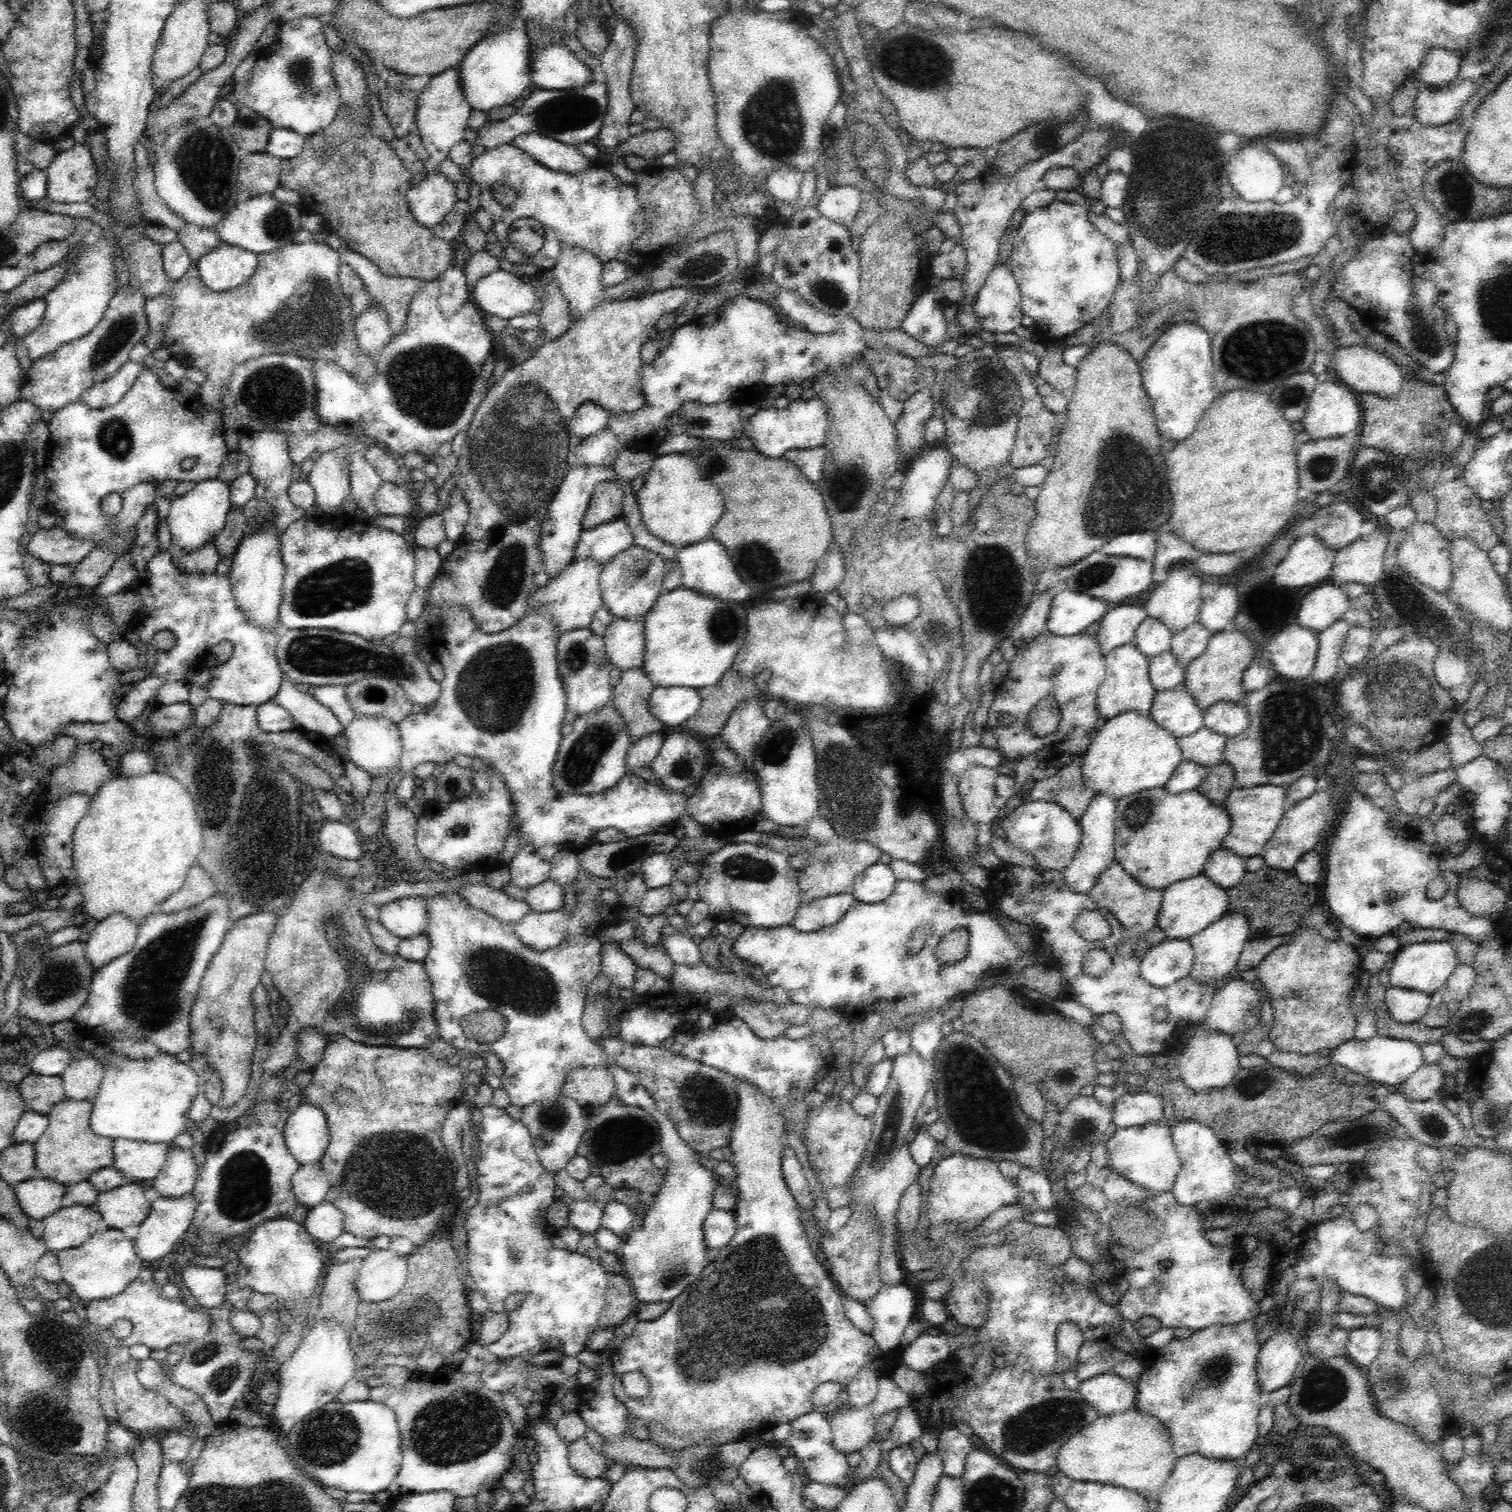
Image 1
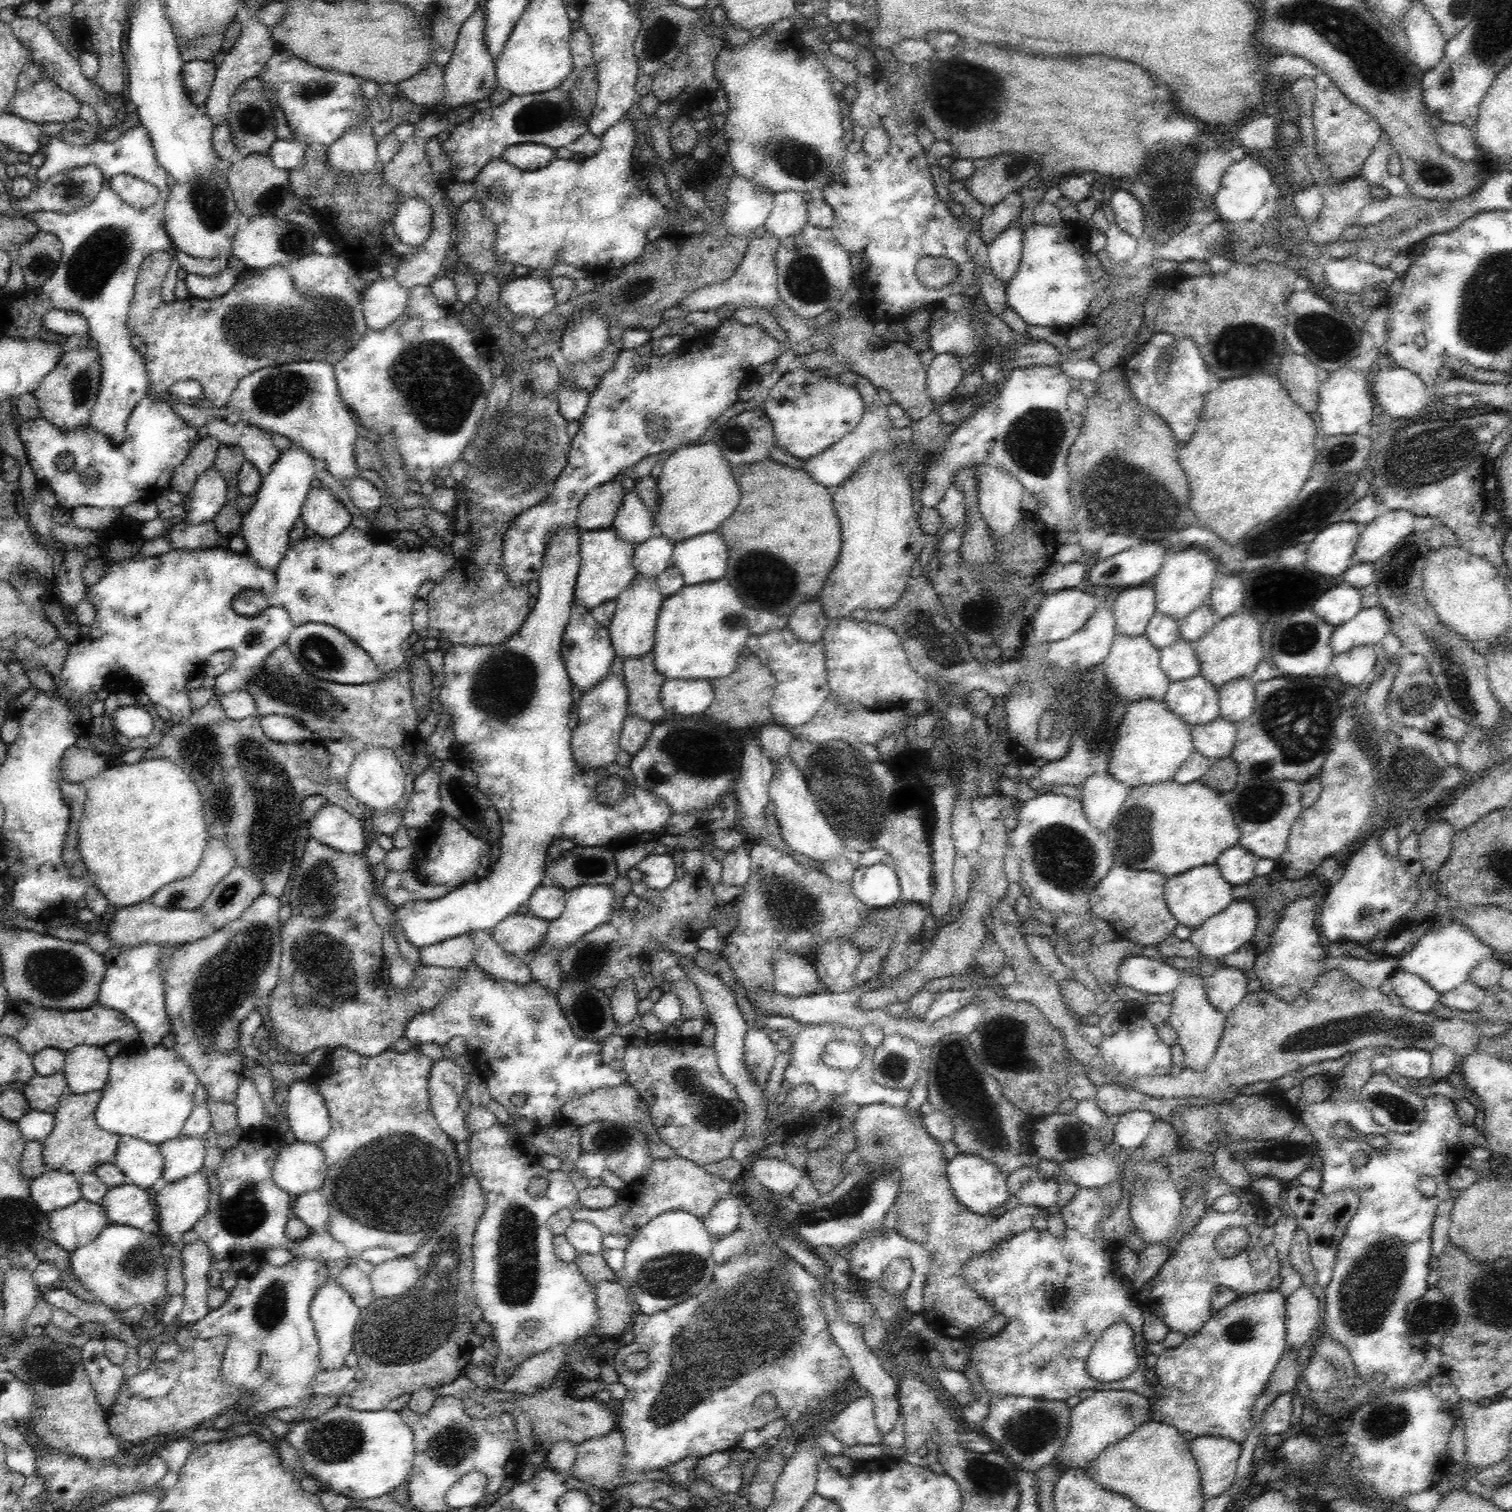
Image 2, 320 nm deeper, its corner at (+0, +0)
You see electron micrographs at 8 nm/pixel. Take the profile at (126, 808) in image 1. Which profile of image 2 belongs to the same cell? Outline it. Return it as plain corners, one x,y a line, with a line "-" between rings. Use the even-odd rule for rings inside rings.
112,758
110,764
98,776
84,779
81,785
86,789
86,802
77,830
78,850
87,868
87,878
98,887
98,890
106,897
108,904
110,903
118,909
131,907
149,899
166,884
190,876
198,868
202,854
204,854
204,848
208,844
208,829
204,822
204,802
196,783
183,768
167,758
126,760
126,762

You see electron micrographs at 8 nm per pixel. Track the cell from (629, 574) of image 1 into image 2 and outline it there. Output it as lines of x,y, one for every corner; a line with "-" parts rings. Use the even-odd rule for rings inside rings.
661,534
635,545
632,568
643,578
656,578
672,563
673,542

